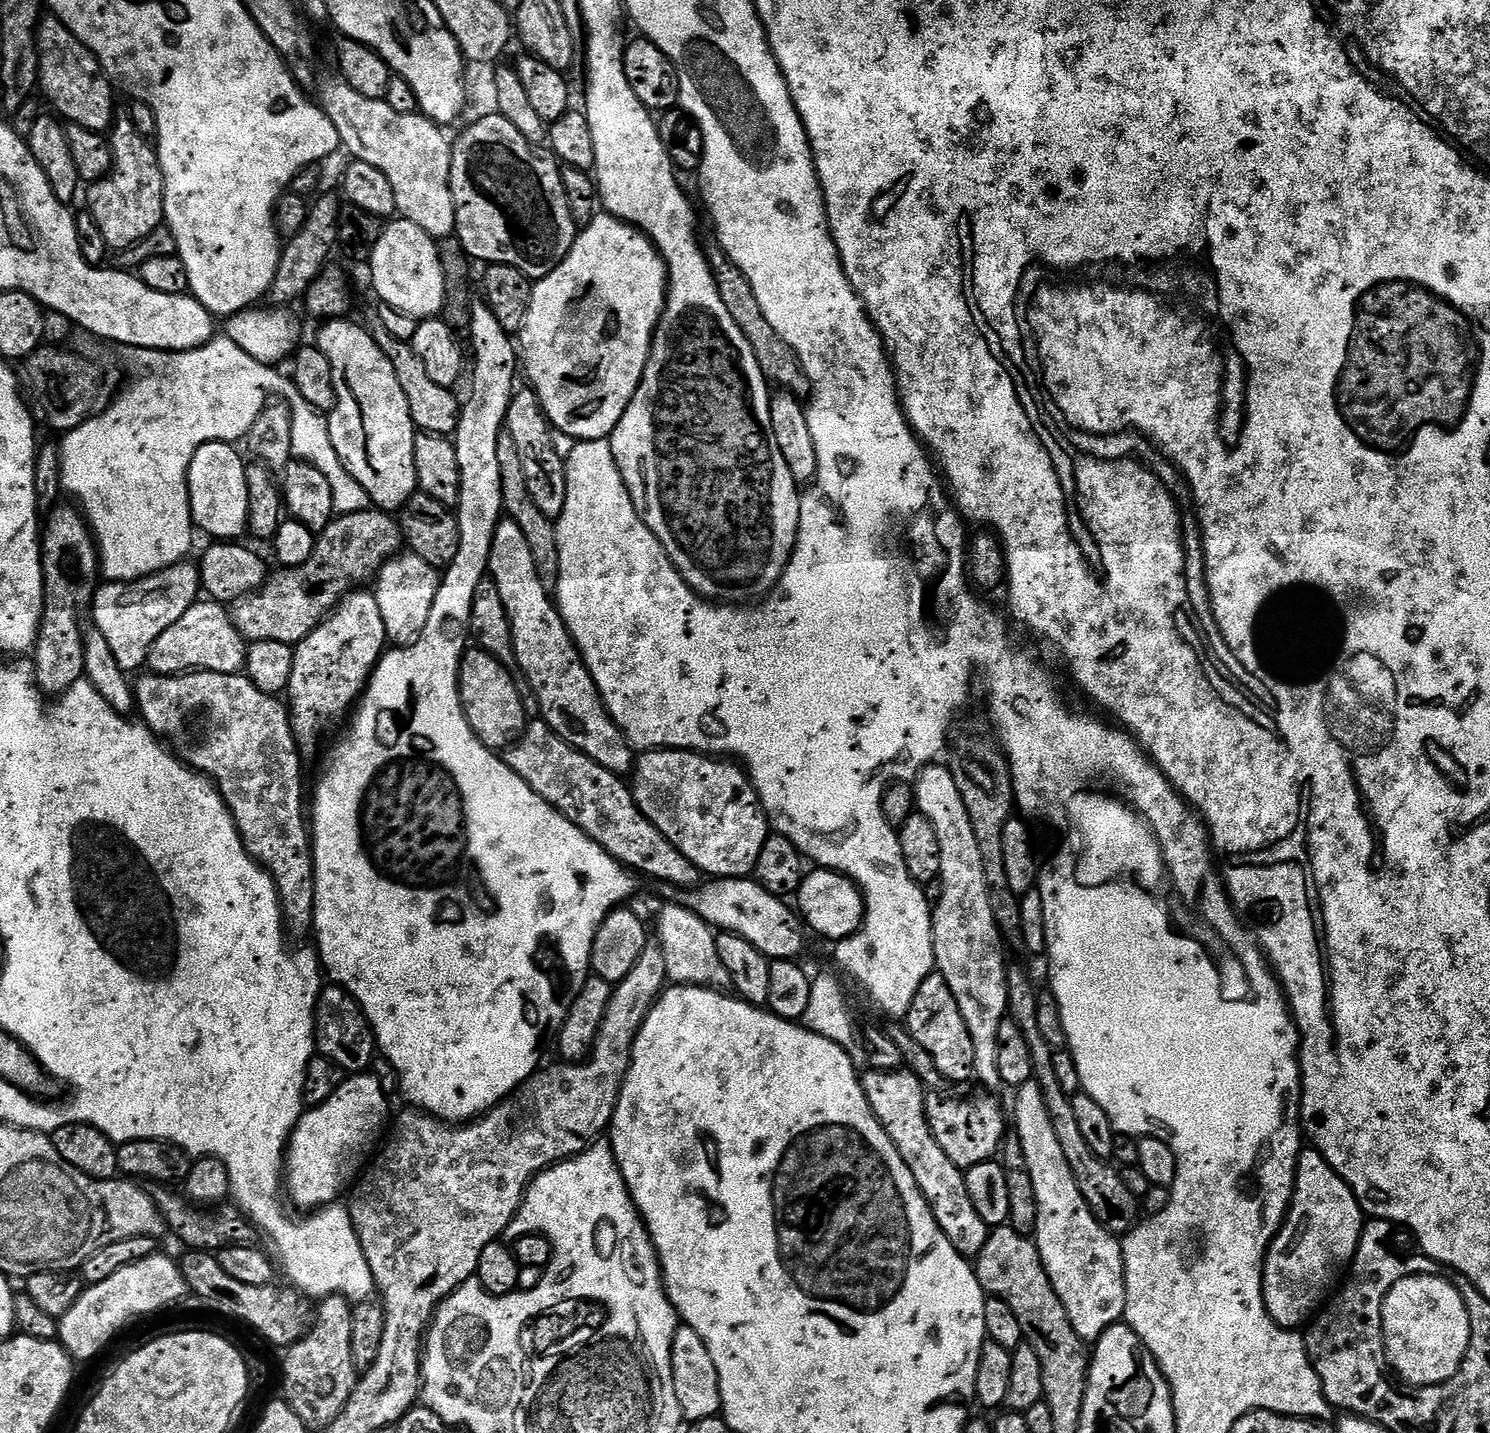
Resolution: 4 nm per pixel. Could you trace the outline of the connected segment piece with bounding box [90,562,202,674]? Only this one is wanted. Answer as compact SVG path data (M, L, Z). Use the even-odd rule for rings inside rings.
M195 563L172 564L160 572L145 574L140 580L113 580L96 589L90 605L90 616L95 631L106 638L121 673L128 674L135 668L144 668L148 652L165 630L170 630L201 595L200 569ZM197 595L197 596L196 596Z

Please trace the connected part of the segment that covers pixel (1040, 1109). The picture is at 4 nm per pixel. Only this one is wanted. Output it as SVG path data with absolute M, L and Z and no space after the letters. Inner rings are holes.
M1034 1082L1015 1089L1016 1124L1014 1131L1022 1142L1030 1178L1034 1178L1034 1194L1038 1198L1038 1222L1034 1239L1046 1274L1070 1314L1078 1338L1094 1342L1124 1315L1126 1282L1124 1281L1124 1249L1121 1241L1094 1218L1086 1198L1074 1182L1074 1174L1062 1155L1062 1146L1050 1126L1042 1090Z

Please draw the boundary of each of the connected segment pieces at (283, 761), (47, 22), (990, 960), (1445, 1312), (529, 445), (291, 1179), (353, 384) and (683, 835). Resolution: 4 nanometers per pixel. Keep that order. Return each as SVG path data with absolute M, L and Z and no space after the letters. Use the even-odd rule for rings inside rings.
M185 672L178 676L147 675L142 677L136 684L136 704L140 707L139 719L147 724L148 729L155 732L161 741L166 742L167 747L175 752L189 768L199 772L202 776L207 776L216 785L220 797L228 803L228 808L235 818L236 828L239 830L240 837L243 838L247 852L271 873L272 880L280 891L280 907L285 912L287 923L291 927L292 925L309 927L311 916L314 914L314 882L316 881L316 875L313 870L311 835L306 819L304 776L300 773L301 745L297 741L296 733L292 730L289 709L283 703L280 705L276 696L267 696L265 692L258 690L258 686L254 686L254 682L250 682L247 675L244 674L231 676L230 674L218 674L217 672Z
M51 14L45 15L40 21L40 29L36 31L36 45L40 51L38 88L41 93L44 91L43 99L48 99L68 124L107 133L117 115L116 100L112 97L114 84L96 61L96 55L59 18Z
M937 762L921 768L920 773L914 781L914 791L916 794L915 811L920 812L926 818L930 818L930 823L934 826L934 834L938 834L938 850L942 854L942 866L940 867L940 901L935 901L932 914L932 941L934 942L934 954L936 955L935 971L946 978L950 990L954 994L954 1002L958 1002L958 1010L962 1010L962 1018L966 1022L966 1030L970 1032L970 1038L974 1044L974 1058L976 1066L974 1069L975 1079L981 1080L985 1084L985 1089L996 1090L1001 1087L1000 1075L998 1074L998 1062L996 1061L996 1043L998 1042L998 1026L1006 1018L1008 1011L1008 975L1006 973L1006 963L1004 964L1004 948L1000 945L1000 932L996 929L996 916L992 913L992 900L988 897L988 880L984 877L986 867L983 864L982 850L979 849L978 839L974 834L974 826L971 825L970 814L966 810L966 802L962 802L962 794L958 794L958 786L954 786L954 778L947 767L943 768L943 763Z
M1413 1274L1400 1279L1387 1292L1382 1310L1383 1344L1391 1371L1409 1387L1449 1383L1461 1368L1469 1349L1470 1316L1465 1300L1447 1277Z
M530 386L517 387L508 404L506 431L518 445L518 455L522 461L522 470L526 474L526 490L530 490L530 498L534 498L534 506L546 514L546 518L556 521L562 514L566 504L566 460L556 449L557 437L548 422L548 415L540 405L538 394Z
M352 1074L330 1098L326 1098L326 1102L322 1102L320 1108L308 1108L288 1139L287 1199L289 1196L298 1207L308 1208L304 1210L319 1210L331 1205L340 1192L340 1179L345 1176L349 1182L355 1181L361 1169L369 1163L368 1152L377 1151L385 1131L388 1100L376 1076Z
M348 318L327 321L321 327L324 329L318 340L318 347L330 362L336 391L336 407L328 416L330 442L334 450L338 450L338 458L342 458L346 470L360 483L362 490L366 490L369 501L377 509L400 510L418 488L414 466L414 442L418 429L412 422L410 402L406 402L406 394L402 394L402 386L398 383L398 374L394 374L394 366L390 366L390 358L386 358L378 342L374 342L367 327L359 328L350 321Z
M679 748L648 750L641 756L630 773L630 787L646 819L705 877L751 877L770 825L747 775L735 763Z

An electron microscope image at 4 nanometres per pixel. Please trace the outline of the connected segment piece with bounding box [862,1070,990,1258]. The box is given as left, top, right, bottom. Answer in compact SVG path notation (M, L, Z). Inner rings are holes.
M865 1071L866 1074L863 1073L862 1076L864 1093L878 1118L878 1122L886 1130L890 1142L894 1142L898 1154L902 1154L902 1162L906 1162L910 1174L914 1174L914 1182L918 1186L918 1190L932 1207L932 1213L938 1226L944 1231L946 1238L950 1238L954 1250L958 1250L960 1255L965 1258L975 1258L979 1256L982 1246L986 1246L990 1229L986 1222L982 1222L982 1218L978 1218L978 1210L974 1210L974 1202L970 1202L970 1194L966 1194L965 1169L954 1166L954 1162L950 1162L950 1158L946 1158L946 1150L942 1150L942 1146L938 1146L938 1142L930 1130L924 1105L926 1091L924 1092L923 1086L920 1085L919 1078L912 1072L904 1071Z

